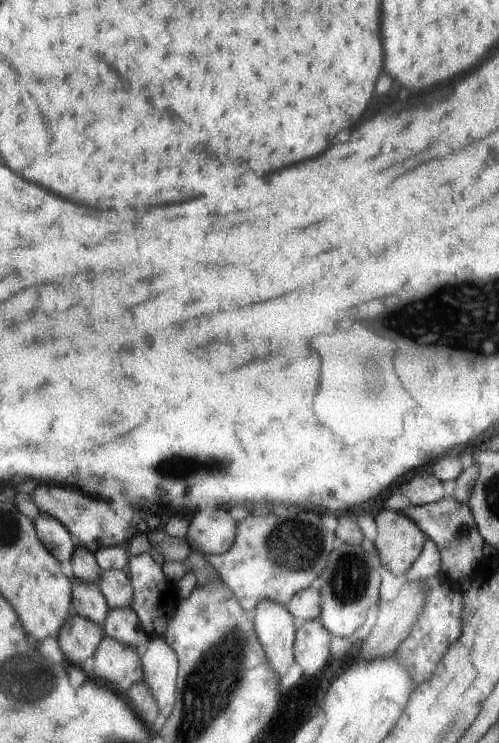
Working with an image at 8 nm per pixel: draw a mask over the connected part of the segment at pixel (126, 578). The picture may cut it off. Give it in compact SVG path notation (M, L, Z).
M107 570L97 584L111 610L135 610L135 586L127 570Z

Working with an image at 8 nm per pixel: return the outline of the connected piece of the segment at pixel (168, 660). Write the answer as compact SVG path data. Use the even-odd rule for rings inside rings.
M151 638L147 650L141 654L141 668L145 684L155 696L161 716L169 718L175 712L177 690L179 690L179 656L163 638Z

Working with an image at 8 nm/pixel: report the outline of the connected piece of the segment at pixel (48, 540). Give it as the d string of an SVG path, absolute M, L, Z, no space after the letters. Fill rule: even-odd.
M41 514L35 520L35 526L39 530L39 538L43 540L43 544L47 544L47 548L63 562L63 566L69 566L69 562L73 560L73 556L79 548L71 530L57 518L41 516Z

